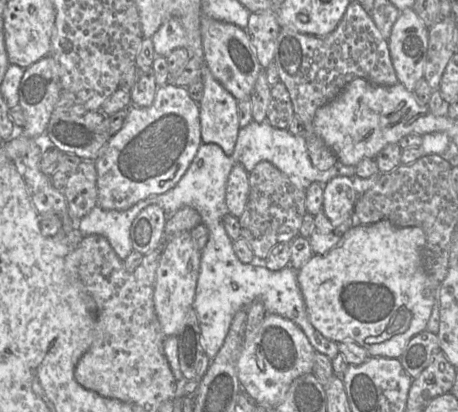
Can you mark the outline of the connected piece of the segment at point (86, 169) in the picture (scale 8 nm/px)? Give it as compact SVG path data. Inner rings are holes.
M83 160L76 172L69 175L62 190L75 222L88 215L98 205L98 174L94 161Z

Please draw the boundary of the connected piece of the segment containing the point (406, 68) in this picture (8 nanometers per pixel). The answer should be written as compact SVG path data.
M407 8L400 12L387 40L398 82L411 92L424 75L428 29L412 8Z

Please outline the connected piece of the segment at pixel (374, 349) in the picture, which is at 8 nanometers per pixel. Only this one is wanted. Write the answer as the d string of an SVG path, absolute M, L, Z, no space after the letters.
M381 220L374 224L352 226L342 240L323 255L313 254L309 261L297 271L297 281L301 289L308 318L313 327L325 338L334 342L354 341L364 347L371 357L399 358L404 352L410 339L425 331L430 319L433 305L441 282L432 279L424 268L423 251L426 245L426 234L420 227L400 227L388 220Z

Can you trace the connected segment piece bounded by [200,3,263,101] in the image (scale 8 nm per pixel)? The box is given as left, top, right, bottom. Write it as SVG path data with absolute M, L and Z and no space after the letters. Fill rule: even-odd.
M201 3L201 24L200 24L200 28L201 28L202 44L203 44L204 55L205 55L205 62L208 65L209 69L211 70L213 76L238 101L250 99L250 95L251 95L251 93L253 91L253 88L254 88L254 85L256 83L256 80L257 80L259 74L261 73L261 71L263 70L263 68L262 68L261 64L259 63L257 55L256 55L254 49L252 48L252 46L250 44L250 40L249 40L249 36L248 36L247 31L242 29L242 28L240 28L240 27L238 27L235 24L218 21L218 20L215 20L213 18L210 18L210 17L202 14L202 3Z

